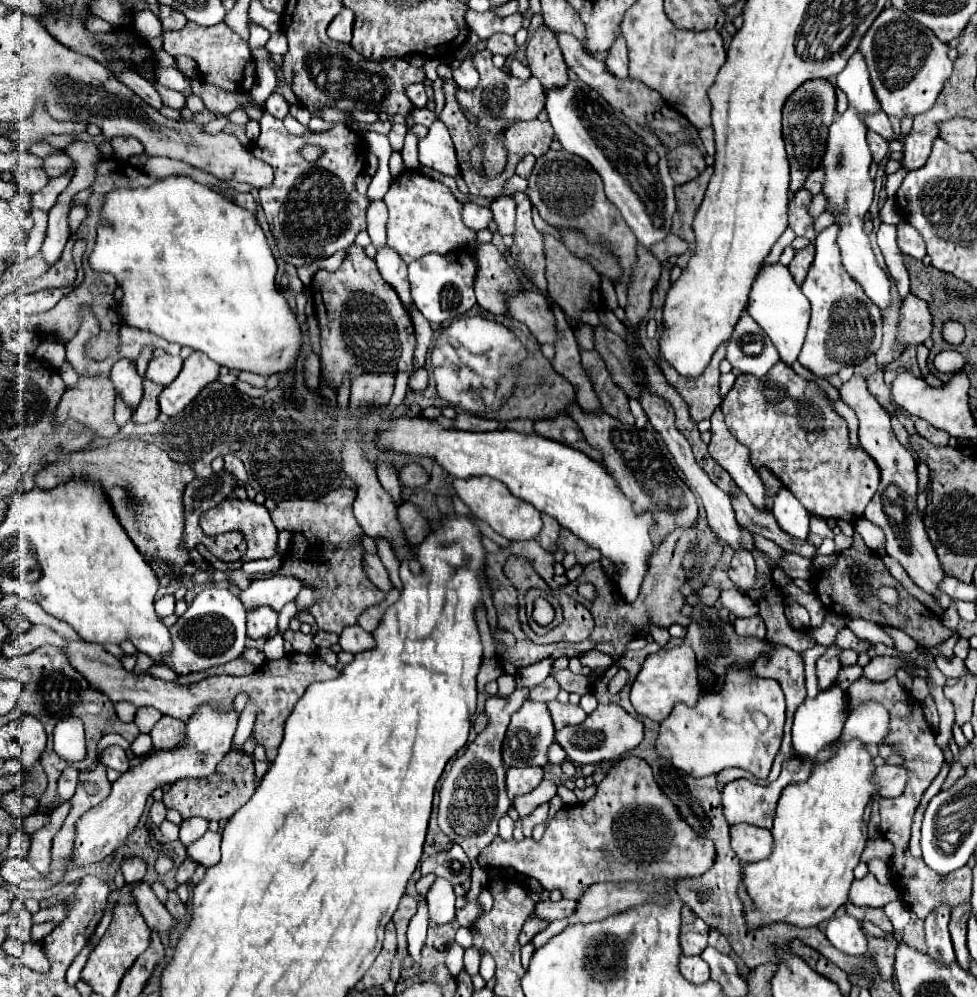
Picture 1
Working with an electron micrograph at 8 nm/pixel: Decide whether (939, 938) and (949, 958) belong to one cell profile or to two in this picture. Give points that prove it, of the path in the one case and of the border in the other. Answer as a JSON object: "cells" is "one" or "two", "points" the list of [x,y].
{"cells":"one","points":[[947,948]]}

